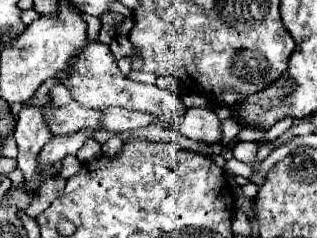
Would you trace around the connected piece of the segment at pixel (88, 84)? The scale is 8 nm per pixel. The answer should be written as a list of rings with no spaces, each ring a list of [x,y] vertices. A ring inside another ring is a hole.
[[[89,42],[85,48],[85,54],[77,60],[77,66],[73,66],[73,74],[63,80],[63,84],[71,90],[73,98],[89,108],[107,108],[107,106],[123,106],[131,110],[161,114],[165,122],[177,122],[181,118],[181,110],[185,110],[183,102],[169,90],[161,90],[153,84],[139,84],[131,82],[117,66],[117,60],[107,44],[101,42]]]

